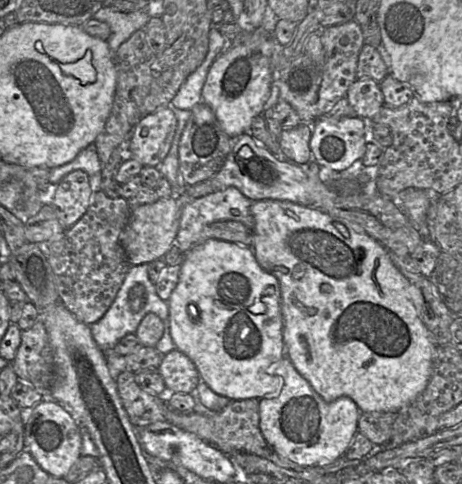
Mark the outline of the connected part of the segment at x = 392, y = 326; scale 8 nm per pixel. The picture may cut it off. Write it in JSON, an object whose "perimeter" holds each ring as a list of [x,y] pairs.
{"perimeter":[[[273,199],[253,201],[251,214],[255,222],[251,247],[255,259],[262,269],[278,280],[285,356],[291,361],[298,373],[308,381],[325,402],[330,403],[339,397],[347,396],[356,403],[360,412],[399,412],[413,402],[428,384],[437,345],[432,333],[420,318],[420,295],[417,288],[395,267],[387,249],[355,223],[333,218],[318,209],[290,201]]]}

